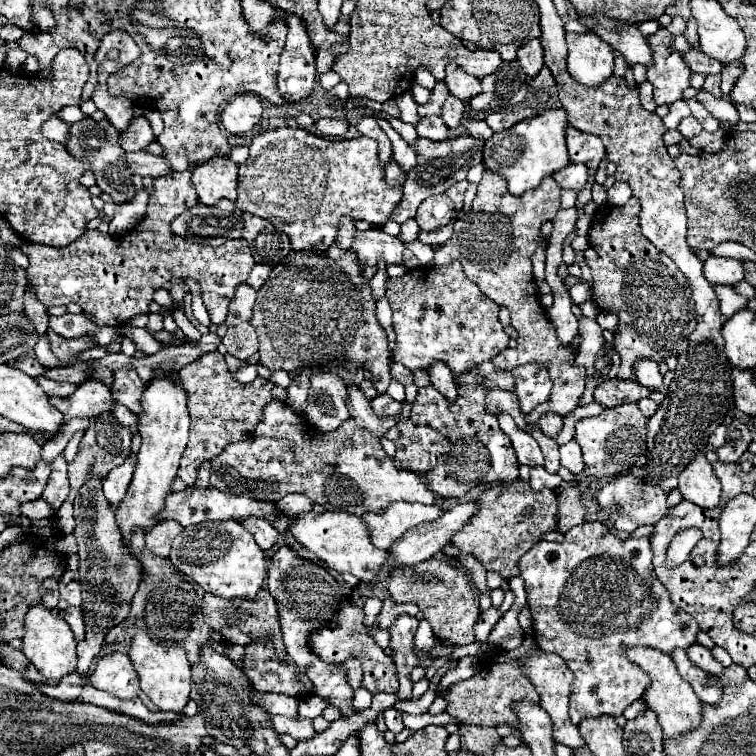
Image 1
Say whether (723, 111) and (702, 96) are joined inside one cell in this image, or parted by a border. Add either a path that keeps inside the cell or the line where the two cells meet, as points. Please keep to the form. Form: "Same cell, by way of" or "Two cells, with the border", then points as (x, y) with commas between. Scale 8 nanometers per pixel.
Same cell, by way of (713, 104)

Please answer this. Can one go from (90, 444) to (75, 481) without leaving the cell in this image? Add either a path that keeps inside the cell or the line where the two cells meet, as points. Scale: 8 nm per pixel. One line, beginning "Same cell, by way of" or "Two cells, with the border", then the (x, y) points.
Same cell, by way of (84, 464)

